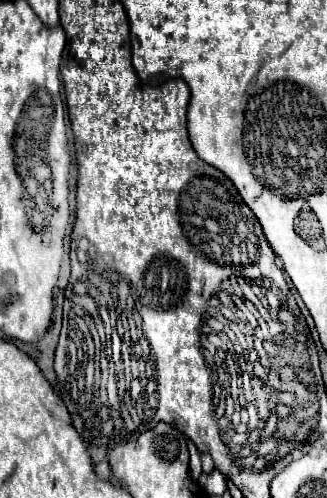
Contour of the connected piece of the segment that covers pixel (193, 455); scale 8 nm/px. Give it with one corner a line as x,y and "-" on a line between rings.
188,440
188,448
190,448
190,472
192,472
192,478
198,480
200,474
202,474
202,464
200,464
200,452
198,448
194,446
192,440

